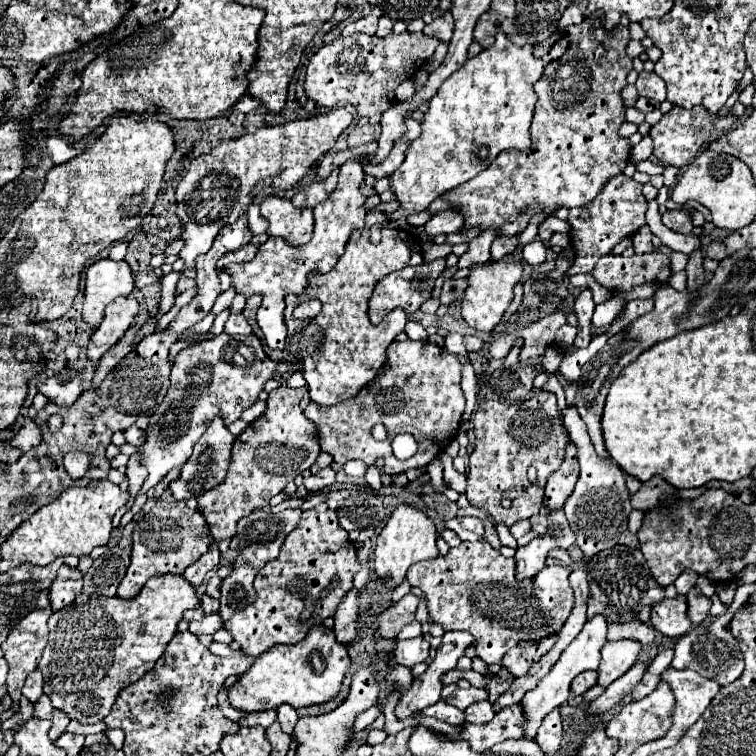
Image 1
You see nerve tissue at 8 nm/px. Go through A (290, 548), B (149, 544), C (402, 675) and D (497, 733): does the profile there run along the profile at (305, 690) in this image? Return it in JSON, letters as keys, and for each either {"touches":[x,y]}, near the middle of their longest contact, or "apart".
{"A":{"touches":[289,643]},"B":"apart","C":"apart","D":"apart"}

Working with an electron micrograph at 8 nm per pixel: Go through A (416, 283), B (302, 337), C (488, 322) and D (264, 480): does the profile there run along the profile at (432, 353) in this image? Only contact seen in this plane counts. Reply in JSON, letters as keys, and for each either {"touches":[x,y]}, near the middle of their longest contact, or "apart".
{"A":"apart","B":{"touches":[344,400]},"C":"apart","D":{"touches":[314,427]}}

